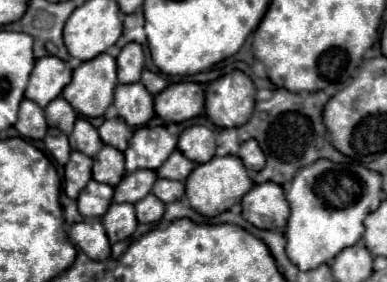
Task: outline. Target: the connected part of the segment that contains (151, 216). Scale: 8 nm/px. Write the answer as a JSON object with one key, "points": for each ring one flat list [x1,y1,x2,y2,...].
{"points":[[148,193,144,199,140,199,134,207,136,207,136,217,140,223,160,221,164,215,164,209,166,209,166,205,152,193]]}

